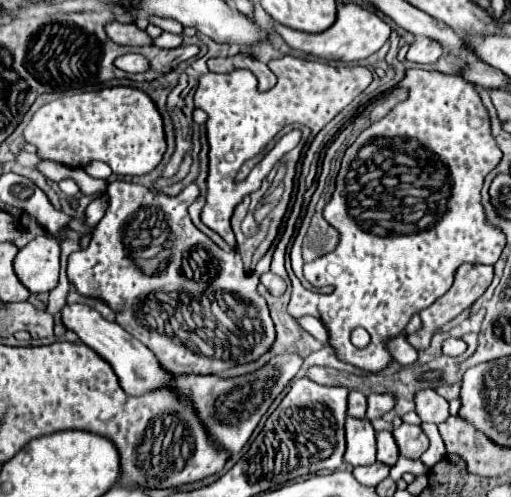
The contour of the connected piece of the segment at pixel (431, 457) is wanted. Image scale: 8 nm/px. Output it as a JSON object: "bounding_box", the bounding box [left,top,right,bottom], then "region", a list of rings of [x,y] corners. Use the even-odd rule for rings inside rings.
{"bounding_box":[421,423,445,467],"region":[[[423,423],[421,427],[425,429],[425,433],[427,433],[429,441],[431,441],[431,445],[429,445],[429,449],[423,453],[421,461],[423,461],[427,467],[433,467],[437,461],[443,459],[443,455],[445,455],[445,445],[443,445],[443,440],[437,425],[436,427],[429,427],[429,423]]]}

